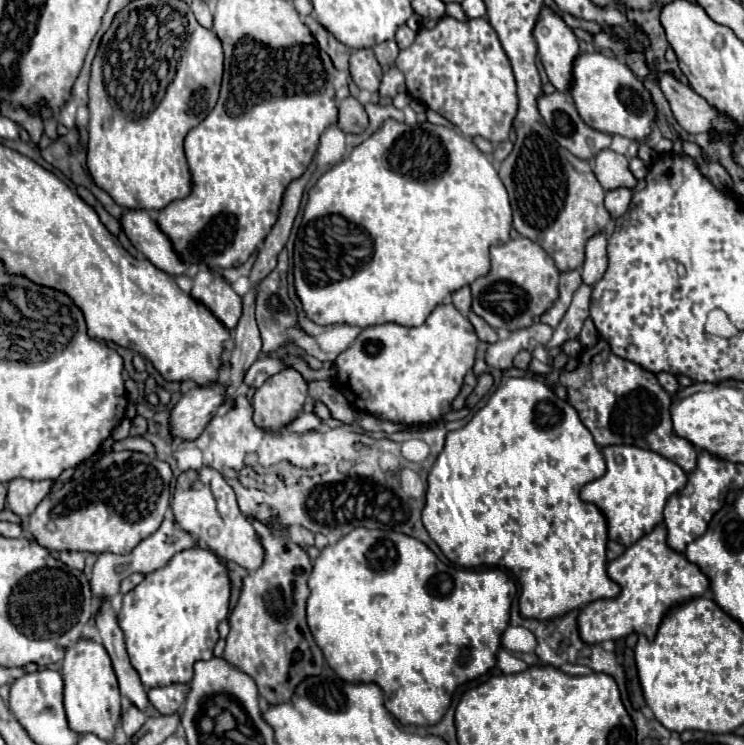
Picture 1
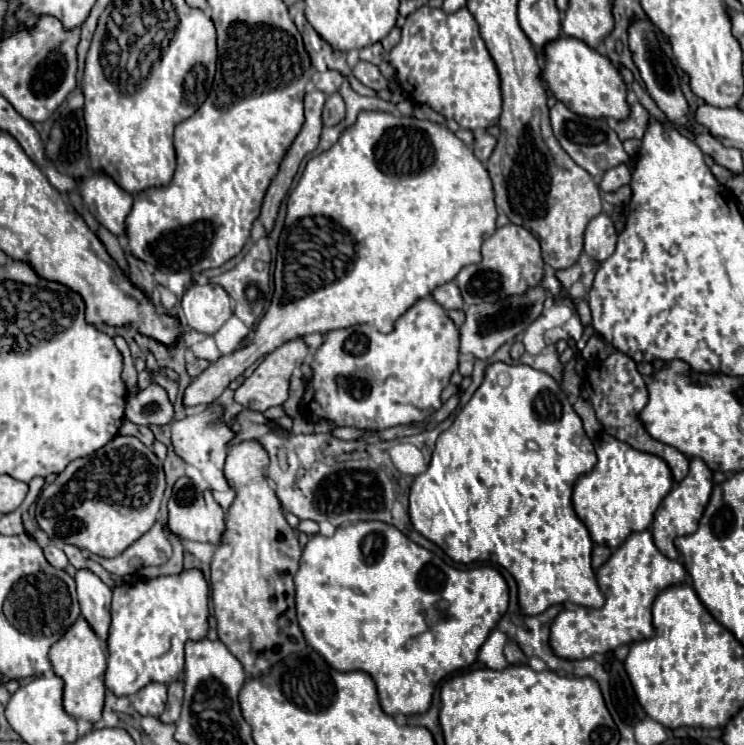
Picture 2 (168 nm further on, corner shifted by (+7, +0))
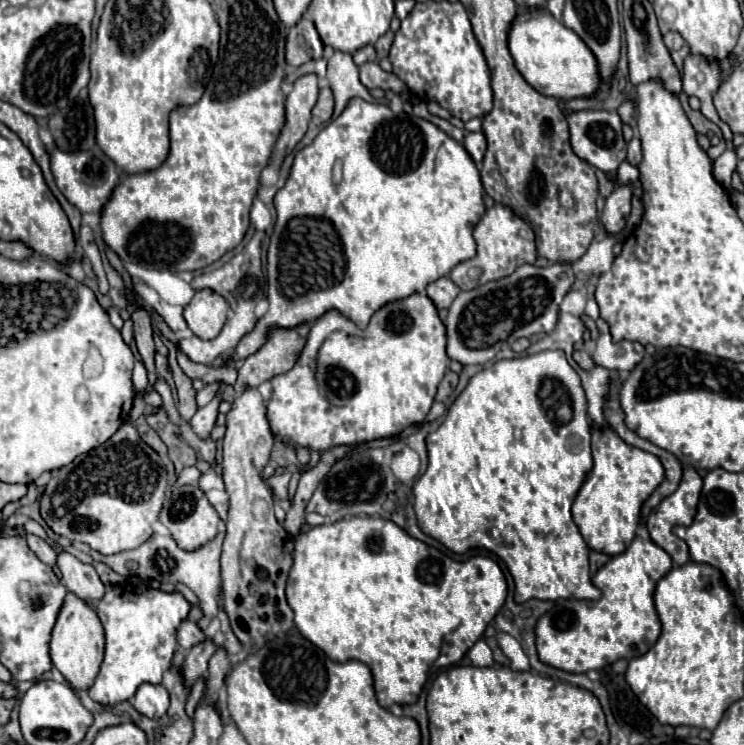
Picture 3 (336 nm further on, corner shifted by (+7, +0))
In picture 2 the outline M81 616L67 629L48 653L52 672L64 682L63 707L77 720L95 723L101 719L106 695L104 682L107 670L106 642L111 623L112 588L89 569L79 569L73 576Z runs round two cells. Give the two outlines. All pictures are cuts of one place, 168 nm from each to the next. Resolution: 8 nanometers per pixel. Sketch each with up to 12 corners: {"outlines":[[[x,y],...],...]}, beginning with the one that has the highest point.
{"outlines":[[[77,570],[81,616],[106,650],[112,588],[95,573]],[[83,616],[48,653],[63,707],[101,719],[107,654]]]}

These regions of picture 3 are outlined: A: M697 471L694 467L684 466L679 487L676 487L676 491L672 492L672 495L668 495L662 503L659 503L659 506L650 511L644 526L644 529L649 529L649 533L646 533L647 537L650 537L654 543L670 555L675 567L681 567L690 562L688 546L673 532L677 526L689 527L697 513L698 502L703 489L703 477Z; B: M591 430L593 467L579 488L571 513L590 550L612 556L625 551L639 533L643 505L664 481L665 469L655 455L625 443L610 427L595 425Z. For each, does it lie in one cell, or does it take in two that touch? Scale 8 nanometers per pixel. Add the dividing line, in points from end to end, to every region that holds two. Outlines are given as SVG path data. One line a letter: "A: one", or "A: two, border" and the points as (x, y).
A: one
B: one

